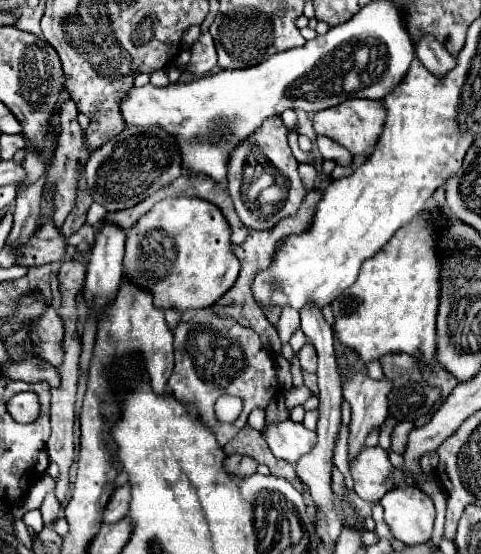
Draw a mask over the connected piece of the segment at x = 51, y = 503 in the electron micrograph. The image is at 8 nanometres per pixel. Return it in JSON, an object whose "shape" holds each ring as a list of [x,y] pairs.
{"shape":[[[48,492],[42,506],[40,506],[40,512],[42,512],[42,518],[44,518],[44,526],[52,526],[58,518],[58,510],[60,510],[60,502],[56,498],[54,492]]]}

